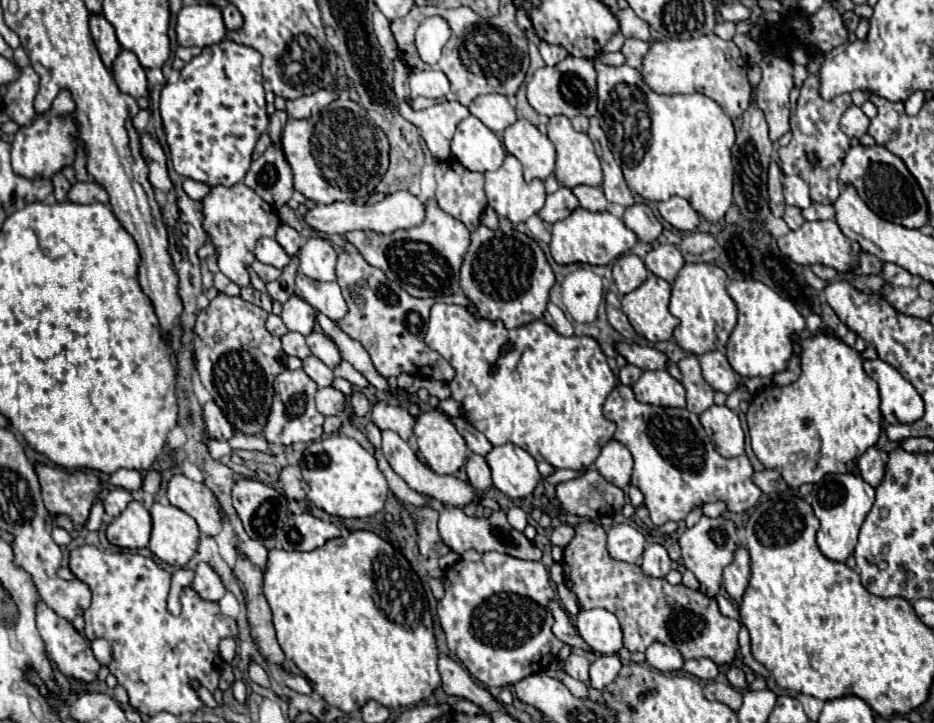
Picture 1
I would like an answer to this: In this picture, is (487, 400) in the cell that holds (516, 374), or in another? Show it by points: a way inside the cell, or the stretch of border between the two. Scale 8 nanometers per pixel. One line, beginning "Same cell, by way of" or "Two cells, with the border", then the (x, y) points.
Same cell, by way of (512, 392), (494, 403)

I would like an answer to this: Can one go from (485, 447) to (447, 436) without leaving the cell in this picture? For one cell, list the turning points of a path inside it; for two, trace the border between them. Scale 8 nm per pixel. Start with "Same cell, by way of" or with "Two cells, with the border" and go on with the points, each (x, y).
Two cells, with the border (449, 416), (450, 422), (454, 424), (456, 430), (462, 435), (462, 438), (464, 438), (464, 440), (466, 441), (466, 444), (468, 445), (470, 452)

